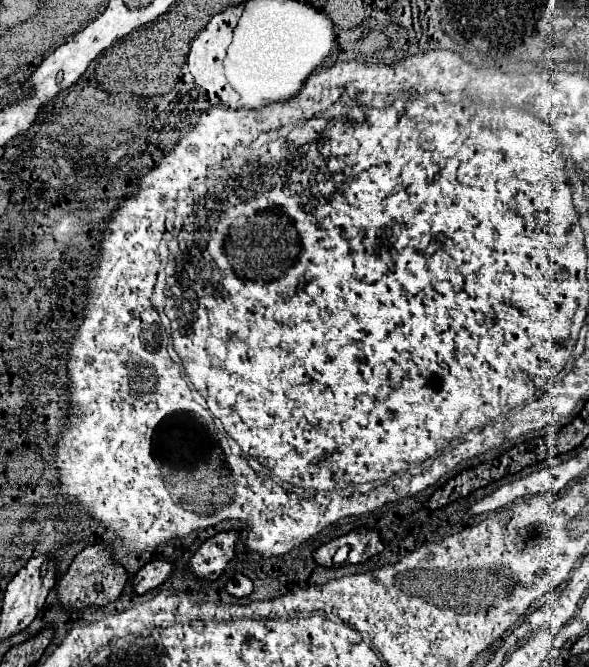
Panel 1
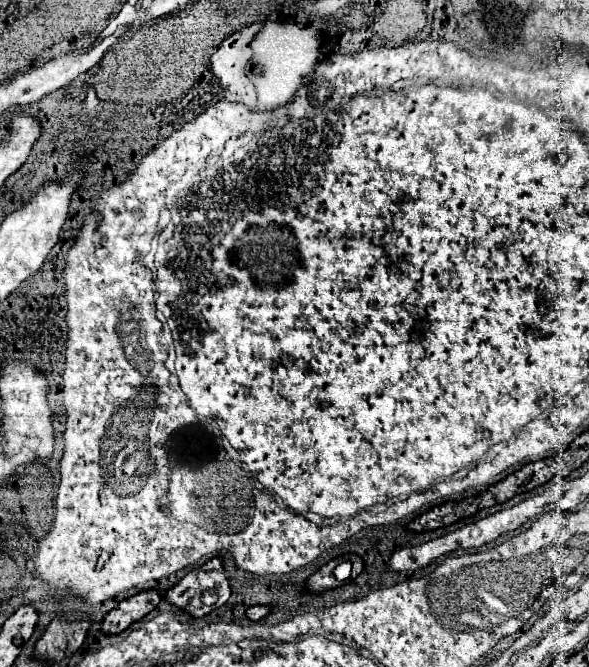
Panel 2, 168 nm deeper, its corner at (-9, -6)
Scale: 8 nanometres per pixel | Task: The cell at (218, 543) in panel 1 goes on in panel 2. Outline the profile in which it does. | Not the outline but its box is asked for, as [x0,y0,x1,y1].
[164,559,230,619]

